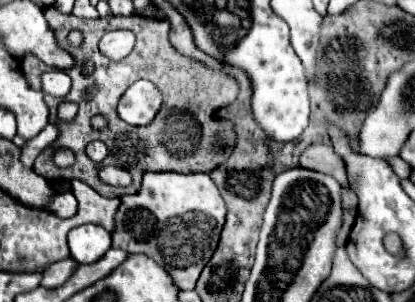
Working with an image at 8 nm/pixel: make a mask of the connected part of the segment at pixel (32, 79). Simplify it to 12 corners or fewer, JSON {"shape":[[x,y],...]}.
{"shape":[[24,56],[22,72],[34,90],[40,90],[40,76],[52,68],[36,56]]}

